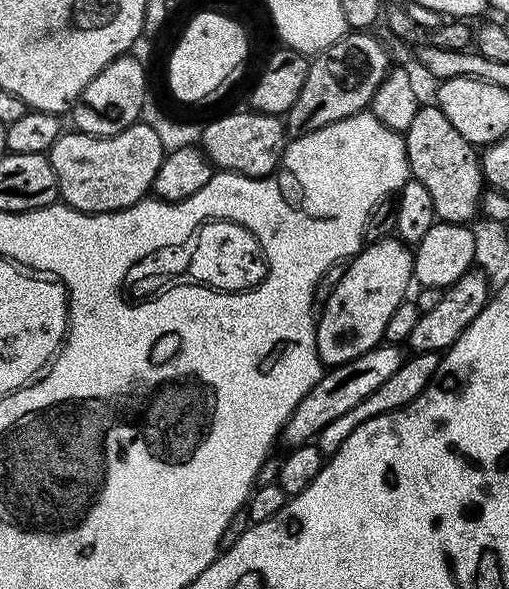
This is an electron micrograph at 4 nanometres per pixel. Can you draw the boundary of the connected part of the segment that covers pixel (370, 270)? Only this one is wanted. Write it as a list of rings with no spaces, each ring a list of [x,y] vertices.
[[[379,238],[356,252],[347,266],[335,289],[328,294],[315,325],[315,345],[320,360],[327,366],[361,358],[361,354],[384,343],[389,317],[408,299],[407,287],[413,284],[415,258],[412,249],[401,241]]]

